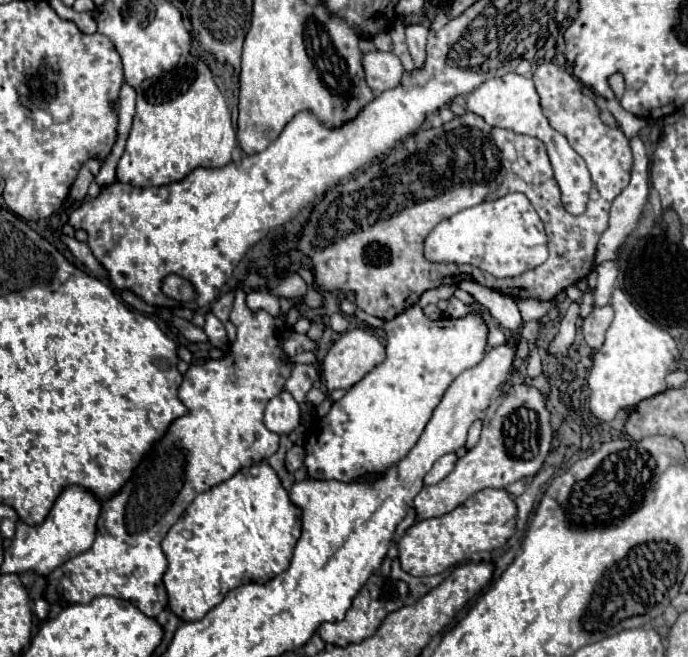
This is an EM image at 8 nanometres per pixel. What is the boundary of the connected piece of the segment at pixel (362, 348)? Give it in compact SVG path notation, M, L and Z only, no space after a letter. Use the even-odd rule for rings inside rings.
M349 329L345 331L329 349L329 353L323 359L323 379L327 391L335 389L351 389L357 381L361 381L375 365L379 365L385 359L385 347L379 343L379 339L367 331L367 329Z

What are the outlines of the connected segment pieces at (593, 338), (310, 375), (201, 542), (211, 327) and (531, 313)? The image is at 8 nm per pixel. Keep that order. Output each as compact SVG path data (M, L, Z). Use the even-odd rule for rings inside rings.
M613 307L593 309L593 313L583 321L583 335L591 349L599 349L605 341L605 331L613 321Z
M295 365L291 377L285 383L285 389L295 397L295 401L303 403L315 379L317 379L317 371L313 365Z
M267 461L255 463L255 465L251 465L251 467L243 467L243 469L241 469L239 473L235 473L231 479L227 479L227 481L223 481L223 483L219 483L219 485L215 485L215 487L203 491L203 493L199 493L199 495L191 501L191 505L185 509L185 513L181 515L181 519L169 529L167 537L165 537L163 543L161 543L161 545L163 545L163 553L167 555L167 561L169 561L169 567L167 567L165 575L163 575L163 583L165 583L165 589L167 589L169 605L171 605L173 613L175 613L177 617L181 617L183 621L203 619L215 605L219 605L219 603L223 601L225 593L229 593L231 589L239 587L241 583L245 583L245 581L267 581L267 579L271 579L271 577L283 573L283 571L289 567L289 561L291 561L291 557L293 557L293 549L295 549L295 543L299 541L299 537L301 537L301 509L289 499L289 493L283 489L283 485L281 485L277 473L273 471L273 467L271 467Z
M209 311L209 313L205 313L205 327L203 327L203 331L207 333L207 337L209 337L209 343L211 345L215 345L215 347L221 347L221 349L225 349L227 347L227 335L225 335L225 327L223 327L223 323Z
M527 299L527 301L515 301L519 311L521 311L521 317L523 321L539 321L543 319L549 309L551 309L551 303L549 301L535 301L535 299Z

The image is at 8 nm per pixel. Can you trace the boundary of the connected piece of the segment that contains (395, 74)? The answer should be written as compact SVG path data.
M375 49L375 51L363 53L361 61L365 69L365 81L375 95L399 85L403 65L397 55Z

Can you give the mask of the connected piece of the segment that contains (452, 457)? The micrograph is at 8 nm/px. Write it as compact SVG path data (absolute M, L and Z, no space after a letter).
M447 453L447 455L439 457L439 459L435 461L435 465L431 467L431 471L425 475L425 485L435 485L435 483L439 483L443 477L447 477L447 475L453 471L455 461L457 461L457 455L455 455L455 453Z

